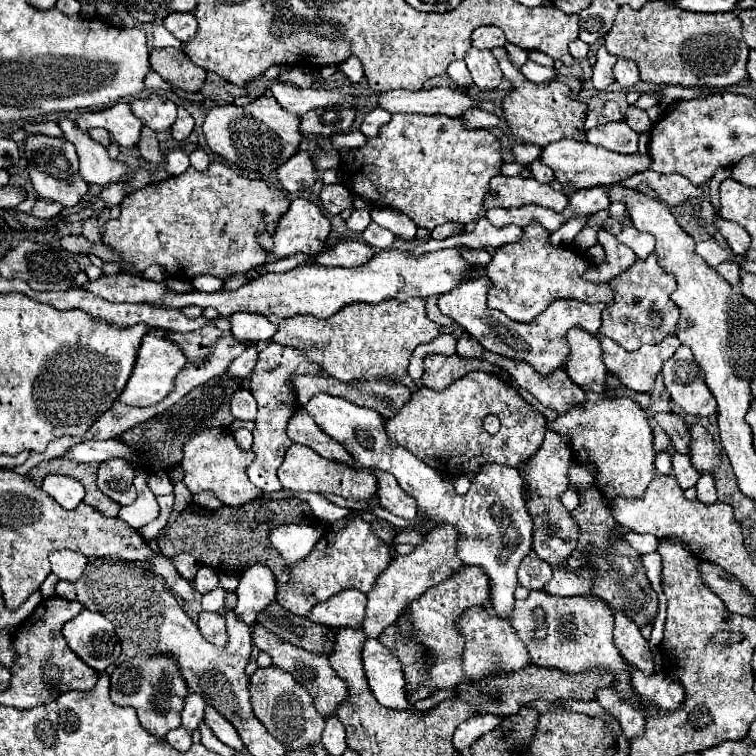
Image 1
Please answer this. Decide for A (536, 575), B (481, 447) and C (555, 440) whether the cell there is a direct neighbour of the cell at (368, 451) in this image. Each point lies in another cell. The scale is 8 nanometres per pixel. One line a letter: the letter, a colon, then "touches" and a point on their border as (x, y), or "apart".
A: touches (517, 576)
B: touches (413, 453)
C: touches (527, 509)

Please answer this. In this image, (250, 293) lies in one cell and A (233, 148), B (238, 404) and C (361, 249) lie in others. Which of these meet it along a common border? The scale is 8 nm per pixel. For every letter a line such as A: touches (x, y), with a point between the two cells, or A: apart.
A: apart
B: apart
C: touches (343, 265)

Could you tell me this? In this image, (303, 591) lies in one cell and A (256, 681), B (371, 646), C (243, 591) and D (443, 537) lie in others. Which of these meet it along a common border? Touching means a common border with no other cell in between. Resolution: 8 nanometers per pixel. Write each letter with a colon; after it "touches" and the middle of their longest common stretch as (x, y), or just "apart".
A: apart
B: apart
C: touches (276, 594)
D: touches (379, 574)

